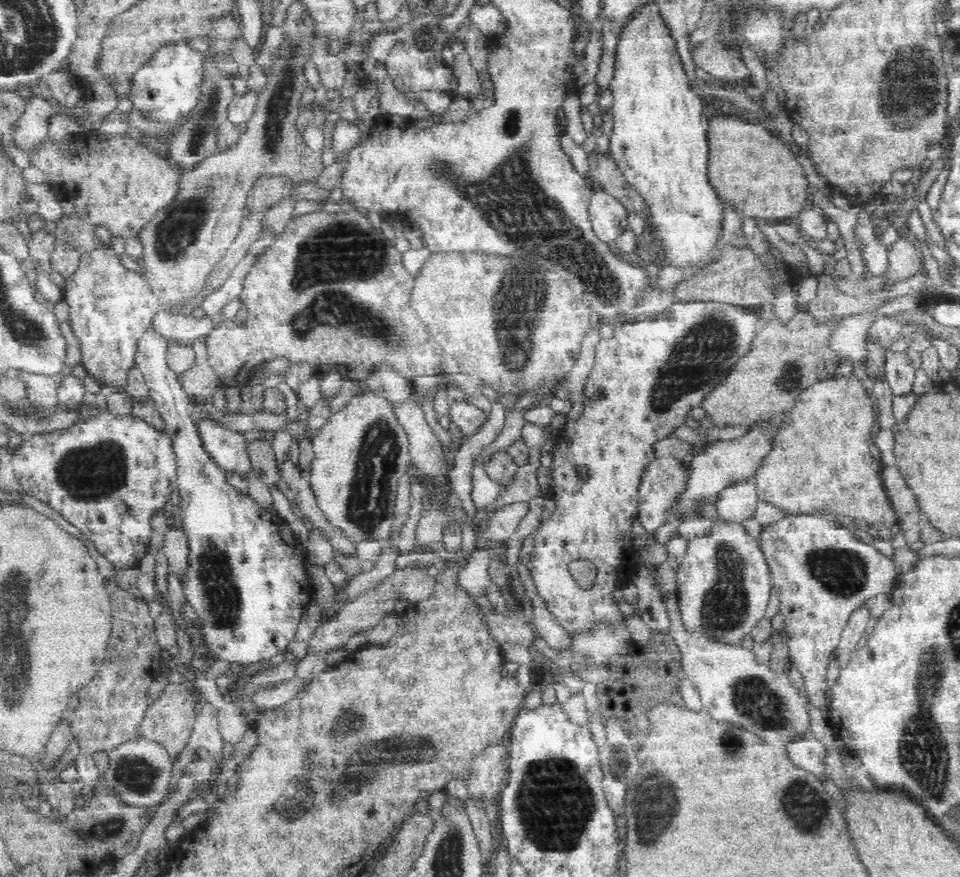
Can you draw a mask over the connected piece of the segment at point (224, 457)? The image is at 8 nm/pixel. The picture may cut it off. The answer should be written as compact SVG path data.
M214 421L199 423L197 428L205 449L220 467L243 478L252 477L252 462L243 433L230 431Z

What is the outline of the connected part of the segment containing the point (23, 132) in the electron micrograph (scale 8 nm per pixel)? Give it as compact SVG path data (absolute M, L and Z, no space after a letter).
M34 94L30 100L26 100L24 112L11 130L14 142L26 152L37 147L48 135L49 118L56 112L56 108L46 99Z

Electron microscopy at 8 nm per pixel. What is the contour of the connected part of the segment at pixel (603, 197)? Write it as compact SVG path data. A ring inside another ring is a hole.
M595 187L589 198L589 219L596 235L614 244L615 238L628 228L629 212L614 195Z

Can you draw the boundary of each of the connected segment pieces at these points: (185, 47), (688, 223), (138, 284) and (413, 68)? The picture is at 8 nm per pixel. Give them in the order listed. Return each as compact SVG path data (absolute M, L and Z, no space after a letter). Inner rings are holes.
M188 42L160 45L132 76L130 102L144 118L169 126L182 122L200 98L202 84L201 54Z
M659 4L643 7L626 22L622 34L620 34L618 46L616 46L615 76L611 81L610 88L613 96L612 110L614 124L608 153L614 157L628 184L640 194L645 202L645 219L653 239L653 250L659 251L659 258L655 260L655 263L659 266L673 266L683 270L683 272L687 270L690 274L695 273L704 266L708 266L708 264L711 265L712 254L716 250L716 245L722 245L722 220L724 218L722 210L724 210L724 206L722 206L722 200L720 200L718 192L714 190L714 186L710 186L710 177L708 176L708 136L706 136L706 130L702 128L702 122L700 121L702 110L704 110L701 94L695 89L694 84L690 82L686 73L684 73L683 64L677 51L677 43L669 37L669 30L662 23L662 19L660 19Z
M102 242L90 252L80 254L79 265L65 278L62 291L68 305L67 322L80 344L79 364L98 384L126 392L138 341L161 308L142 272L128 270L120 262L120 255Z
M412 38L407 42L398 42L391 48L385 64L392 83L403 93L428 92L428 90L446 93L458 86L457 77L442 58L440 50L436 52L420 50Z

